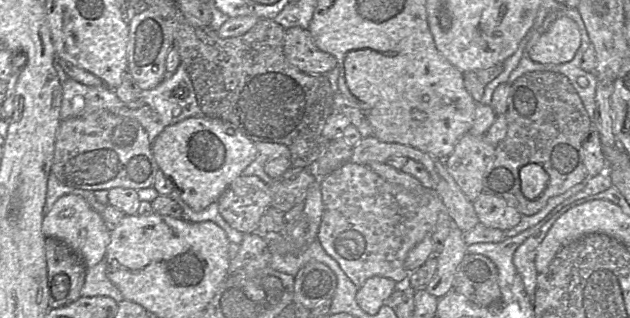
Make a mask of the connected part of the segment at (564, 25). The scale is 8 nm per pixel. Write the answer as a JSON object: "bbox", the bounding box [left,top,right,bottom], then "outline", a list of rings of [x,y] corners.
{"bbox":[530,17,581,64],"outline":[[[569,17],[556,19],[530,50],[530,58],[543,64],[570,62],[581,45],[577,24]]]}

